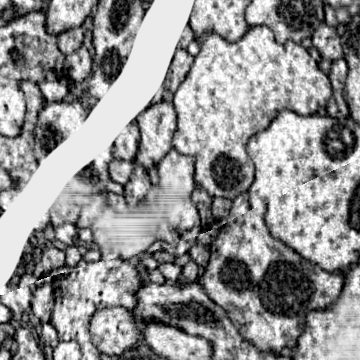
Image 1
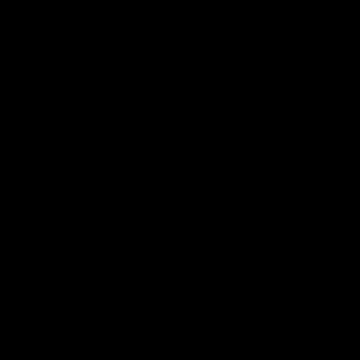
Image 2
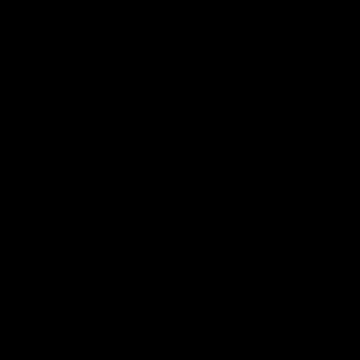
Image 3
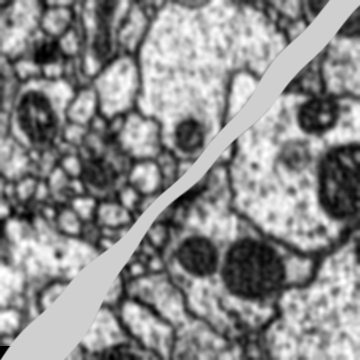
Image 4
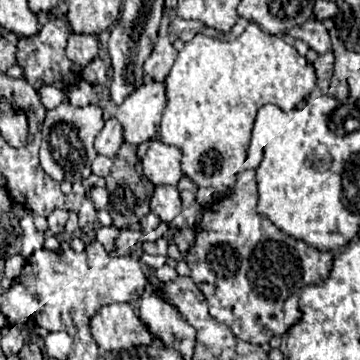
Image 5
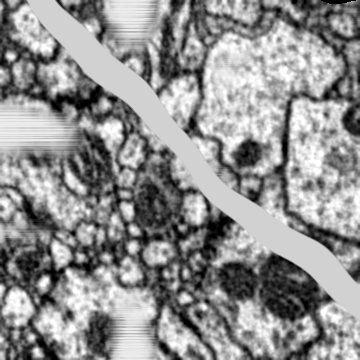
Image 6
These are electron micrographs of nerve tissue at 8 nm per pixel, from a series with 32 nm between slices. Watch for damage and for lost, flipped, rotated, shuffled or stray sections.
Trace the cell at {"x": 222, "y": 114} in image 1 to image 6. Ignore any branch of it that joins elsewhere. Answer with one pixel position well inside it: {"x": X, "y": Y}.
{"x": 246, "y": 82}

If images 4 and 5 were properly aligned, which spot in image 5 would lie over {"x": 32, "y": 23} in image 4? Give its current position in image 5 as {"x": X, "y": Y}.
{"x": 58, "y": 51}

